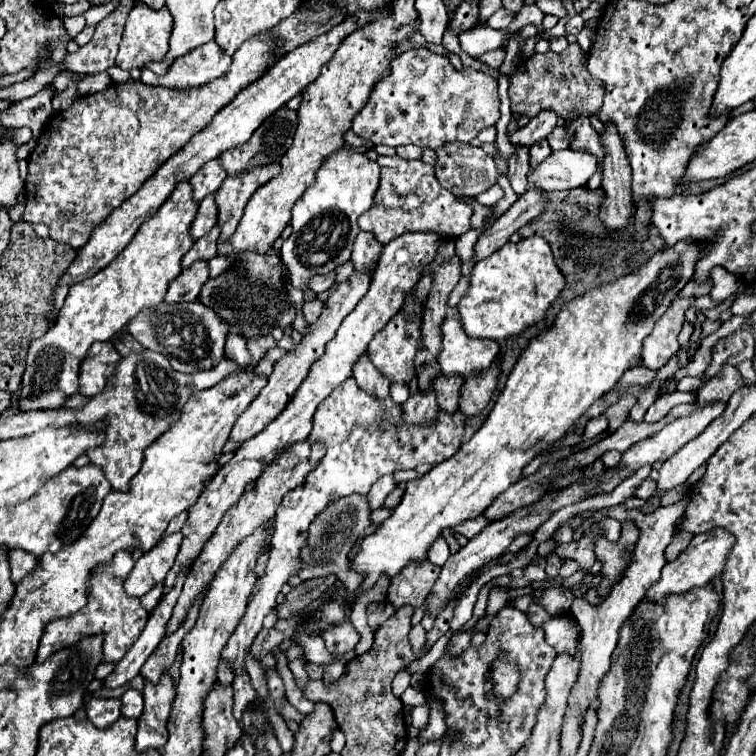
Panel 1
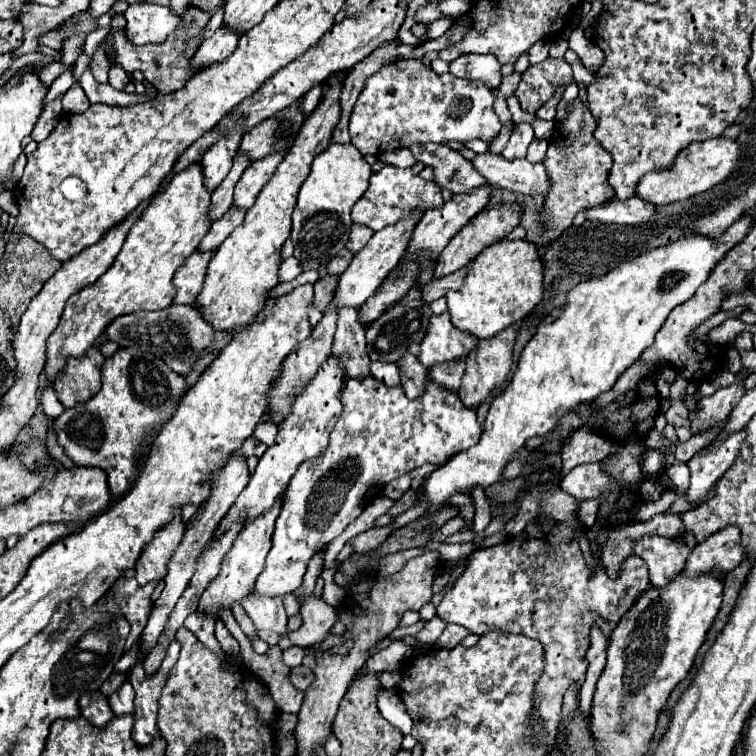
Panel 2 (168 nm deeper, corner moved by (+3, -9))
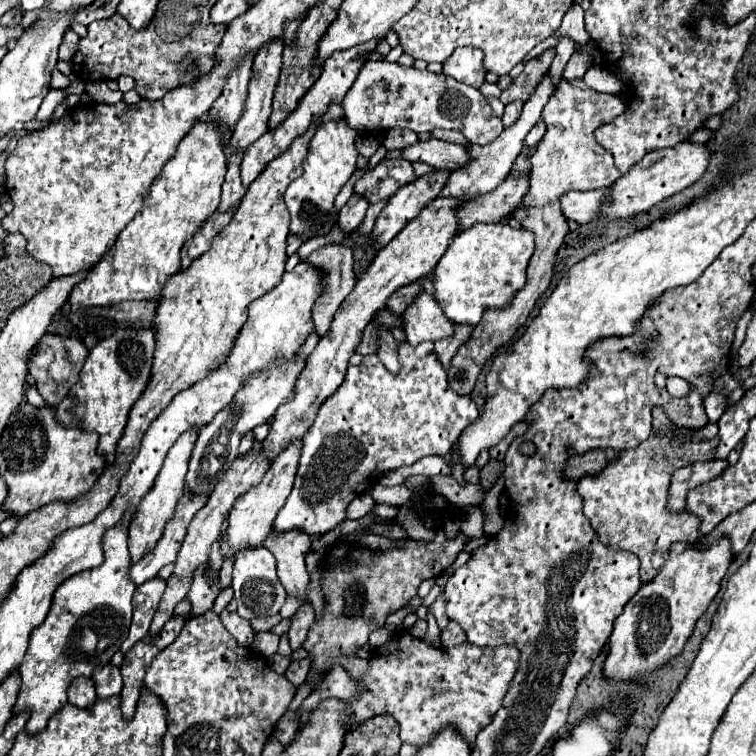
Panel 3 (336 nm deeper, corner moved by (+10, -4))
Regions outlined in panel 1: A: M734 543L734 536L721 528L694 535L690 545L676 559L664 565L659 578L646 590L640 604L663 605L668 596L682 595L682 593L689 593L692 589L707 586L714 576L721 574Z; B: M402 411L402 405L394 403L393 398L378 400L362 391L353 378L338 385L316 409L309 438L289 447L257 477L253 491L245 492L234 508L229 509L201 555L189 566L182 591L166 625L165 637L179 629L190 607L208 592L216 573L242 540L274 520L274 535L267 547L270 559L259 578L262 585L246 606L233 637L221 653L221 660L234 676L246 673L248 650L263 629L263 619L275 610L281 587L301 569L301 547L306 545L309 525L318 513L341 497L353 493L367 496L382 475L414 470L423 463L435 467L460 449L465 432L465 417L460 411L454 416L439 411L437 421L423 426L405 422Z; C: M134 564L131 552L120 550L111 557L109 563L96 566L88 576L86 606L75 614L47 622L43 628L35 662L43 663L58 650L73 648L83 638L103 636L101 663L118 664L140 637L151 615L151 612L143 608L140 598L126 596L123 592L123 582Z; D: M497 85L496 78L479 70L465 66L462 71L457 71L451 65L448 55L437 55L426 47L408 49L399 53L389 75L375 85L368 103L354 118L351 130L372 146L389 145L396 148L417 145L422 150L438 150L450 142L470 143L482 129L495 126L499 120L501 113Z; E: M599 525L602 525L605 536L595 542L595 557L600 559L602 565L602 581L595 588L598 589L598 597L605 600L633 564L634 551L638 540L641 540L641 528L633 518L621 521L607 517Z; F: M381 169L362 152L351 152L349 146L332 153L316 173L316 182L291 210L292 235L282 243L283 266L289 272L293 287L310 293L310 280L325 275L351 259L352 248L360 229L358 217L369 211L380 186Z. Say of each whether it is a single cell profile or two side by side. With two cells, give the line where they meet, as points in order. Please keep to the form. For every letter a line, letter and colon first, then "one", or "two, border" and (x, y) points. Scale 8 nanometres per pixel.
A: one
B: two, border (308, 439), (322, 445), (322, 458), (301, 483), (281, 499), (274, 519)
C: one
D: one
E: two, border (622, 521), (618, 537), (615, 540), (610, 540), (605, 536)
F: one

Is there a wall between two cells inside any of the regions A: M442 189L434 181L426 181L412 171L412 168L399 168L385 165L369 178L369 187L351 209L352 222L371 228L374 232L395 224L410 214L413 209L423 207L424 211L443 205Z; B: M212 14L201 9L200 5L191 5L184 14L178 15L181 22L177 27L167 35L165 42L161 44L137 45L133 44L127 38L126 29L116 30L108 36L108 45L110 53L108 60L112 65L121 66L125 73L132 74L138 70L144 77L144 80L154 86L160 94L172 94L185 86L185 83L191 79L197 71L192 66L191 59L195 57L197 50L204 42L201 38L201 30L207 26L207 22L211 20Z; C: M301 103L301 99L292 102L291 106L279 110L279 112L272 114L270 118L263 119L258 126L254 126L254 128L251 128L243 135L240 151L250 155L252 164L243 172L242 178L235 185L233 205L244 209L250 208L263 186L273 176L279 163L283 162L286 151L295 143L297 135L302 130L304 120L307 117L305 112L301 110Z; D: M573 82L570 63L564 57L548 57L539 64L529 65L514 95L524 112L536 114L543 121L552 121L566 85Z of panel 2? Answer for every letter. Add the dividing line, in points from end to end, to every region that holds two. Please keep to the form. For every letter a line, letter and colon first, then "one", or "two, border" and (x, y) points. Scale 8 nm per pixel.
A: one
B: one
C: two, border (285, 151), (279, 150), (269, 153), (265, 157), (252, 161)
D: two, border (565, 85), (562, 84), (536, 113)

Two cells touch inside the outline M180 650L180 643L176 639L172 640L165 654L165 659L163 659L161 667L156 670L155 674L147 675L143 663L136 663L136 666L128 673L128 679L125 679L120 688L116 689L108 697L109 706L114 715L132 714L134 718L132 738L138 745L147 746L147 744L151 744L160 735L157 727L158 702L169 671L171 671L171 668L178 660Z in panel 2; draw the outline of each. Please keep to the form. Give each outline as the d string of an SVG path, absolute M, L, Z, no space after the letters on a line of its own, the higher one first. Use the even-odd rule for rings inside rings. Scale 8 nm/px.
M174 639L155 674L147 675L143 663L136 663L128 673L128 682L135 692L132 738L138 745L147 746L160 735L157 727L158 702L169 671L178 660L180 650L180 643Z
M128 679L108 697L109 706L114 715L132 714L134 711L135 692Z

